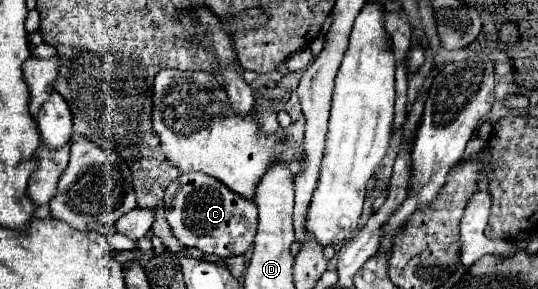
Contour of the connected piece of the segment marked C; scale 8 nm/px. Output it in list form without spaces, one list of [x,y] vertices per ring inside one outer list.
[[[179,173],[179,177],[169,183],[165,191],[165,219],[173,235],[179,239],[183,247],[195,247],[205,255],[217,255],[217,257],[231,257],[231,255],[247,253],[249,247],[253,245],[255,227],[257,227],[255,203],[235,195],[233,191],[227,191],[223,183],[203,173]]]

